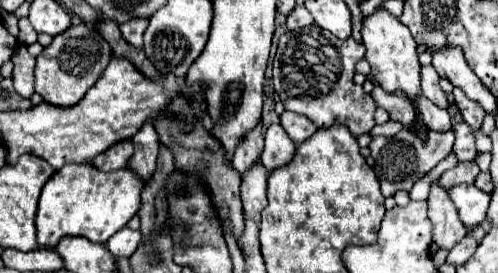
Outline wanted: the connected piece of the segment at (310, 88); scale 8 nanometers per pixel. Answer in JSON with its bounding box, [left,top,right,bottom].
[272,25,374,137]

